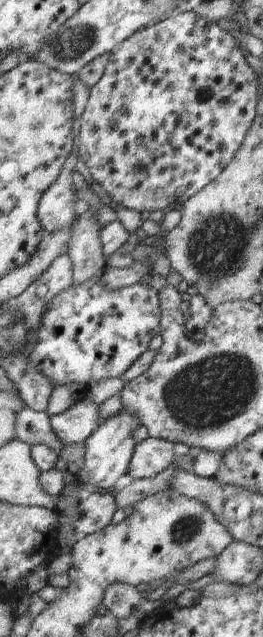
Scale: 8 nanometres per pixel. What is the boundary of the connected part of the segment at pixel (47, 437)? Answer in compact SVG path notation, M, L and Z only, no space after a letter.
M23 407L16 415L16 437L28 443L45 444L53 451L62 453L64 443L56 436L50 423L50 417L45 412L36 412L33 408Z

